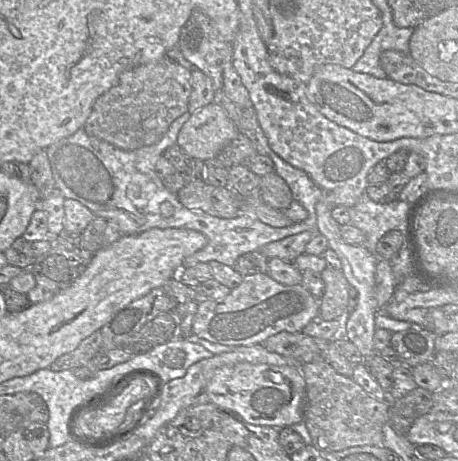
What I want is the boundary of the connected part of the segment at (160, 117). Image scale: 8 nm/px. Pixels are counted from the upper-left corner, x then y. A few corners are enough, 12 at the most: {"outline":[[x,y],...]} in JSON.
{"outline":[[163,57],[123,71],[84,130],[132,151],[188,111],[191,72]]}

